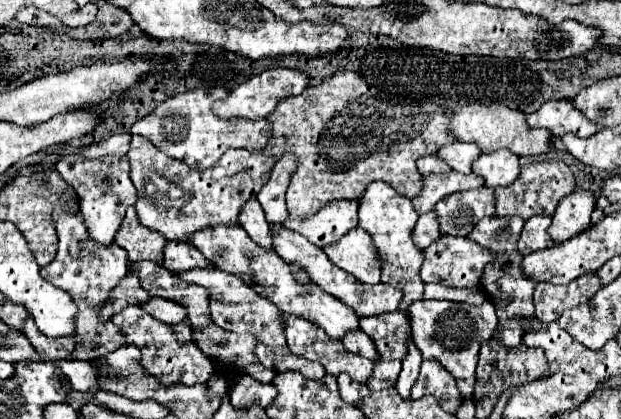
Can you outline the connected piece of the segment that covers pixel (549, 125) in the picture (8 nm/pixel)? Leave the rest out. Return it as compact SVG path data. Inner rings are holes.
M546 101L538 111L528 113L526 121L530 127L544 127L554 137L562 137L566 133L576 133L578 137L590 137L598 131L596 123L590 123L578 109L574 109L572 101Z

